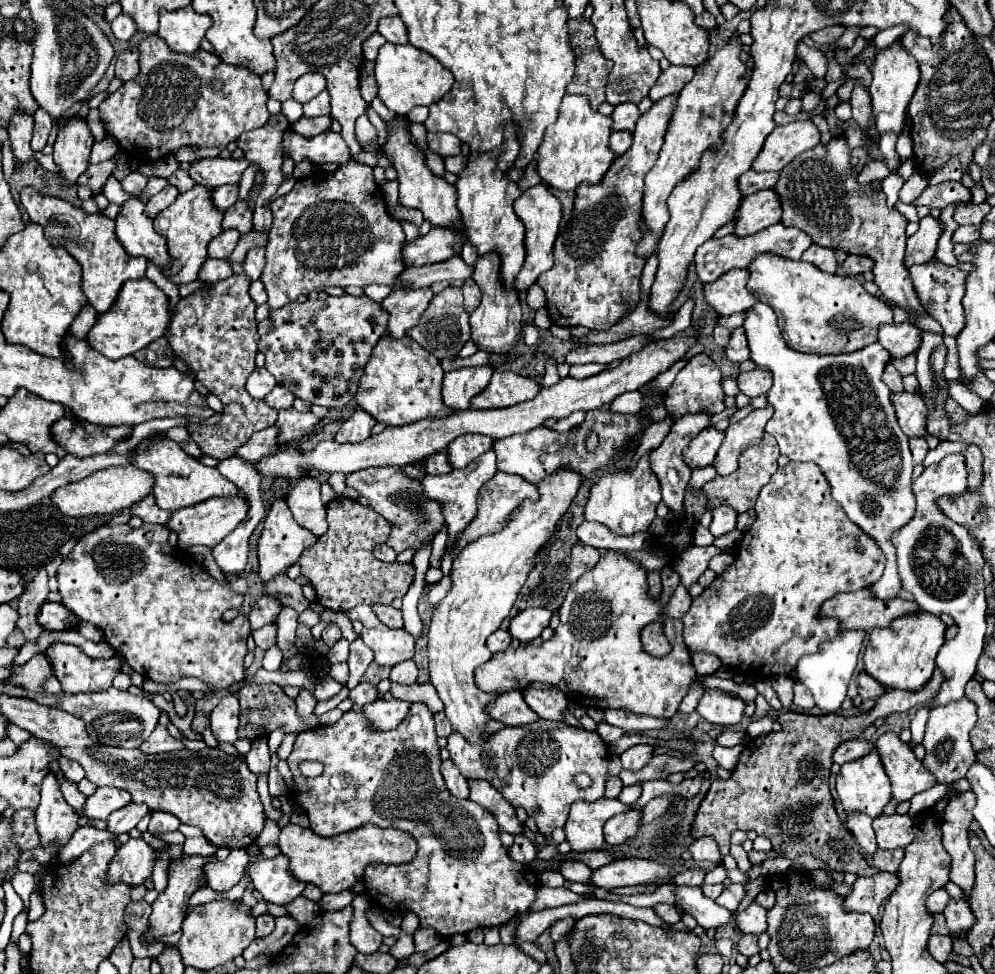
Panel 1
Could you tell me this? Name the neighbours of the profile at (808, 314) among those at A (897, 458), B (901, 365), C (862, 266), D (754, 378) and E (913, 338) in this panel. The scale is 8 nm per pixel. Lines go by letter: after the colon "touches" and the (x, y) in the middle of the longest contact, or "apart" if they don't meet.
A: touches (807, 352)
B: apart
C: touches (850, 276)
D: apart
E: touches (880, 327)

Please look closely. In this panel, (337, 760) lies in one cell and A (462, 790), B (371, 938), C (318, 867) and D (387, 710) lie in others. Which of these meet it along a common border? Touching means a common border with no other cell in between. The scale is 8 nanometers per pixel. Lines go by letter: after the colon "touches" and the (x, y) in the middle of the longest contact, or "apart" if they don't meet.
A: touches (446, 785)
B: touches (368, 898)
C: touches (376, 826)
D: touches (380, 729)

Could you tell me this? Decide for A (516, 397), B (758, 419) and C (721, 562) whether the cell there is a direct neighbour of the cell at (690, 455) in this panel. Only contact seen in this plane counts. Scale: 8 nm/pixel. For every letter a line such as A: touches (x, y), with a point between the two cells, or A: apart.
A: apart
B: touches (719, 448)
C: apart

